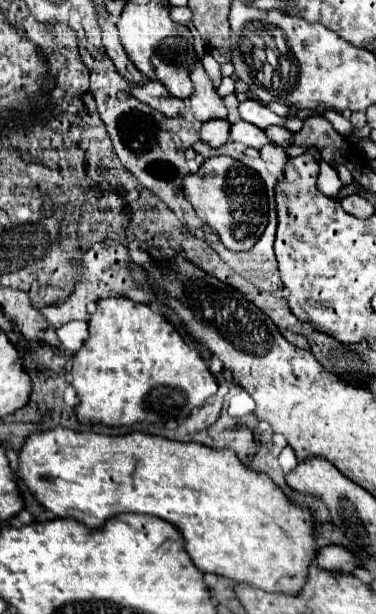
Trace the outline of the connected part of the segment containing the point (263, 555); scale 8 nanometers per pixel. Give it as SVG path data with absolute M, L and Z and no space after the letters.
M55 427L51 431L43 431L43 433L31 433L21 451L19 451L19 463L17 463L17 477L21 479L21 483L33 493L33 497L39 501L39 505L51 513L55 513L57 517L71 517L83 525L87 525L89 529L99 529L105 525L107 519L111 519L113 515L119 513L145 513L145 515L155 515L165 519L167 523L171 523L183 537L185 541L185 551L191 557L193 565L197 565L199 571L205 573L215 573L215 575L223 575L227 579L233 579L235 583L249 583L255 585L263 591L275 591L275 593L299 593L305 577L307 577L307 567L309 563L315 559L315 541L313 541L313 519L311 513L303 507L293 507L287 497L283 495L281 489L275 487L275 483L263 475L263 473L255 473L245 469L245 465L237 459L237 455L231 449L211 449L199 443L179 443L179 441L171 441L165 437L157 437L157 435L147 435L147 433L127 433L127 435L99 435L99 433L77 433L65 427Z

